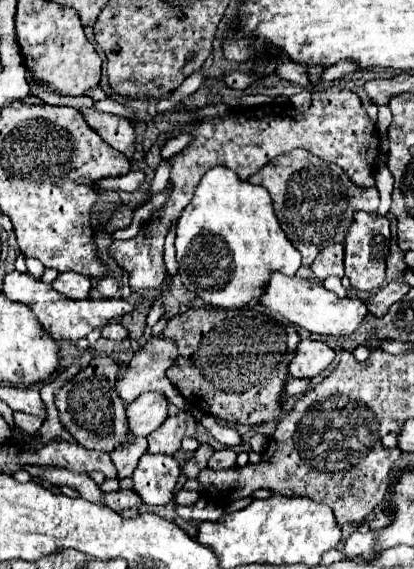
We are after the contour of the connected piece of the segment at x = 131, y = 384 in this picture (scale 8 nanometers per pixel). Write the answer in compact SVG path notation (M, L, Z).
M152 336L152 338L148 338L146 344L140 346L140 350L134 354L130 366L126 368L124 378L118 380L118 388L116 388L116 390L118 390L120 398L122 398L126 404L130 404L130 402L136 400L140 394L150 392L150 390L156 390L156 392L166 394L166 398L168 398L174 406L178 406L180 410L184 410L184 408L186 408L186 400L180 396L180 392L178 392L178 390L172 386L172 382L166 378L166 370L174 364L176 356L178 356L178 346L176 346L176 342L174 342L172 338L162 338L162 336Z

